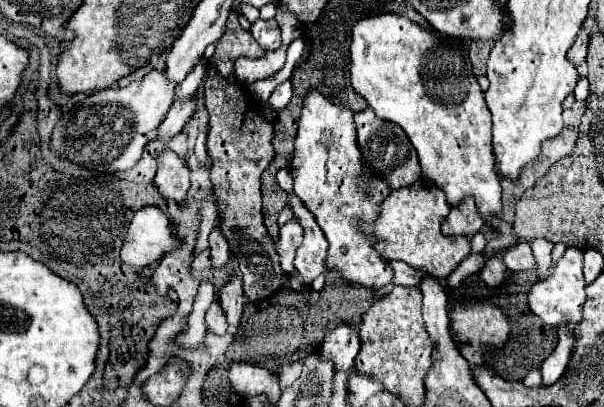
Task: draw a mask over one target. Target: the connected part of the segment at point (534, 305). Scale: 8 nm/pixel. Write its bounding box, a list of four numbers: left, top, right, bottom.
[527,247,585,329]

